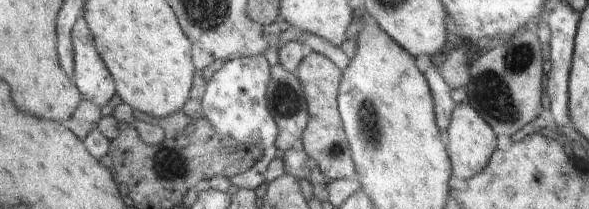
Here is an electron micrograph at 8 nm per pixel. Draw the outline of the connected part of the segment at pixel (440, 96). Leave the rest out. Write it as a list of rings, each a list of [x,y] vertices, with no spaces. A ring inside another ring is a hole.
[[[435,65],[427,67],[425,77],[430,85],[439,130],[443,131],[445,135],[446,128],[450,123],[450,115],[456,107],[456,103],[451,99],[450,88],[445,84],[439,69]]]

